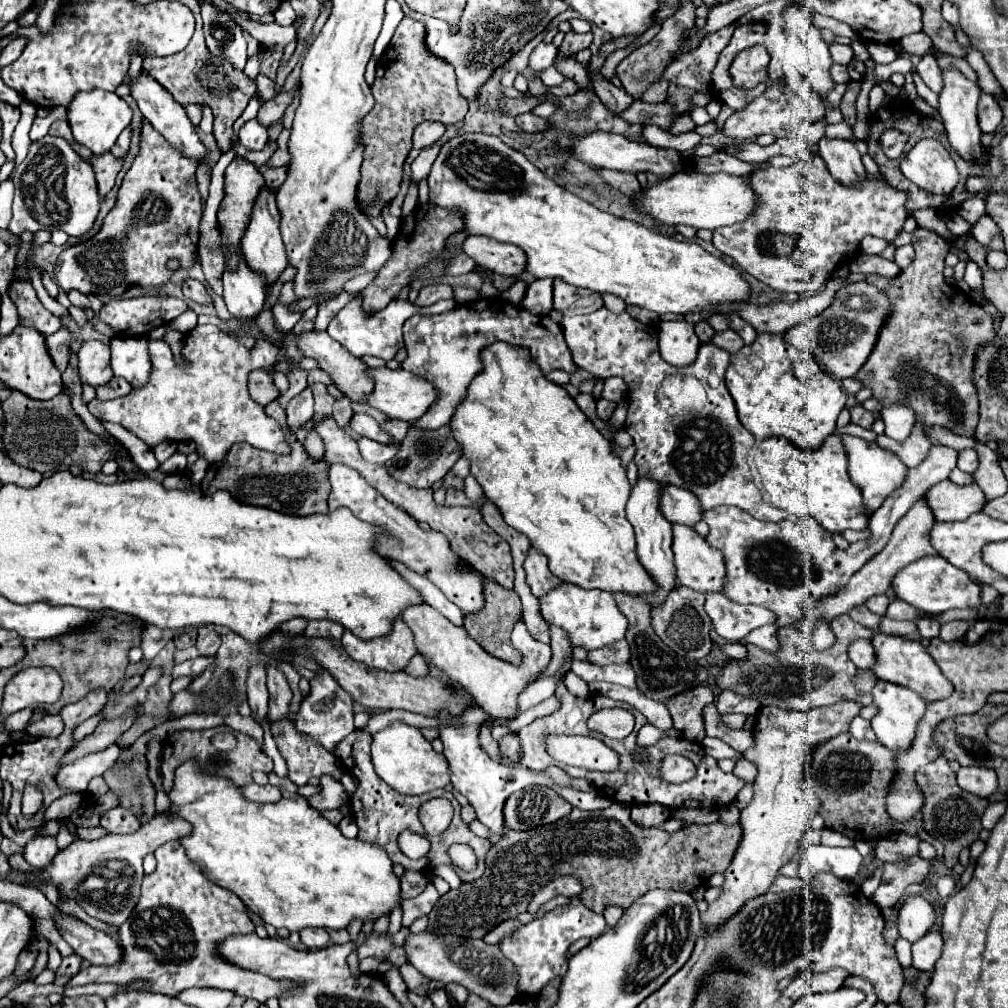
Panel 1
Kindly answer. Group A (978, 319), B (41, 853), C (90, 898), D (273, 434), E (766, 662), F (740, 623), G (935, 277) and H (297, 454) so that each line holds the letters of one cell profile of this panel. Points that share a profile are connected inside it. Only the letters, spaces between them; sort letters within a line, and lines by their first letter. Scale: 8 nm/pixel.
A G
B
C
D
E
F
H

